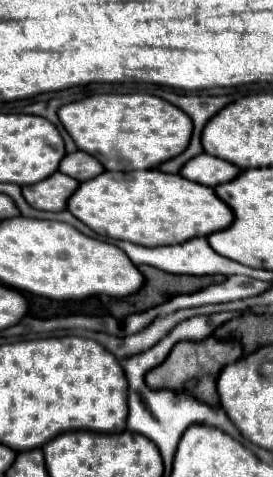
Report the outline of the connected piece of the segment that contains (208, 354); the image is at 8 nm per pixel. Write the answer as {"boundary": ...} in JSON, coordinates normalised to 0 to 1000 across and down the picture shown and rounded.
{"boundary":[[[766,704],[751,713],[729,713],[729,717],[670,713],[670,717],[648,717],[634,725],[634,734],[604,751],[604,759],[590,759],[582,767],[568,767],[560,776],[538,780],[531,797],[560,818],[626,813],[626,818],[700,826],[766,851],[802,851],[795,788],[802,788],[817,767],[868,759],[883,746],[890,746],[890,725],[868,713],[795,713],[788,704]]]}

